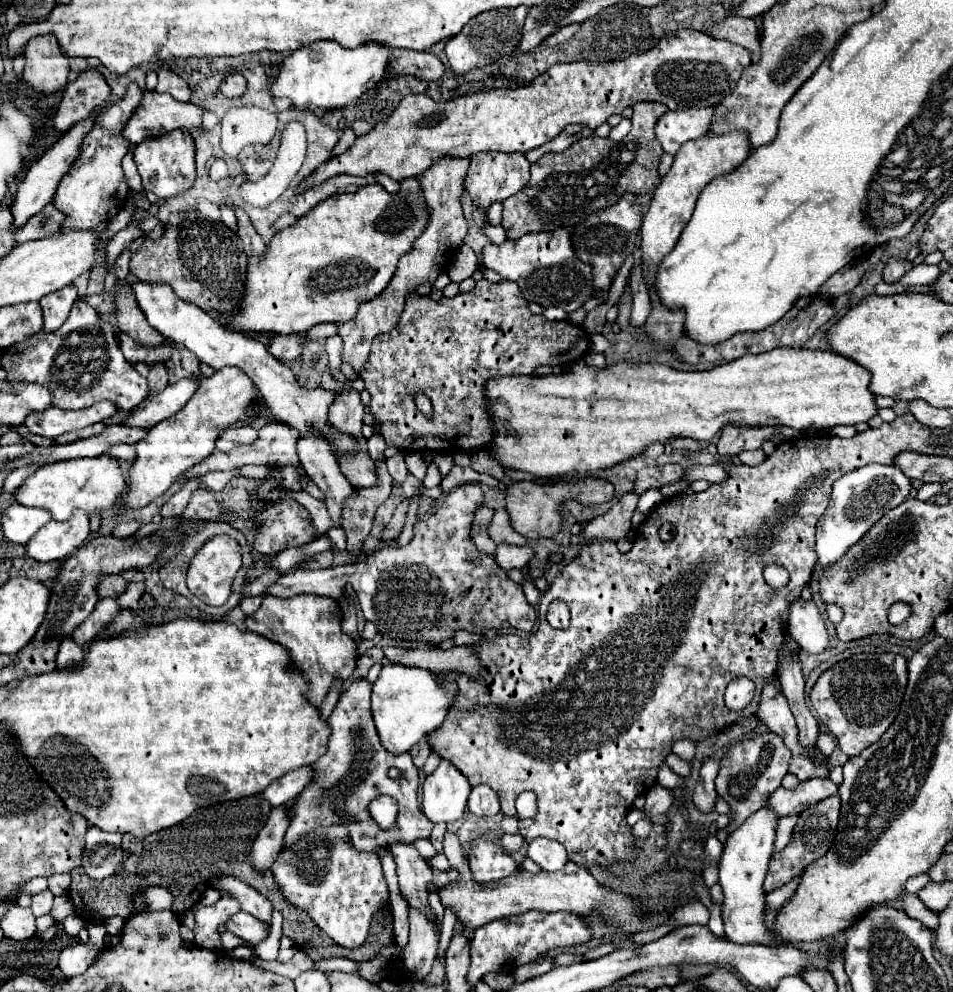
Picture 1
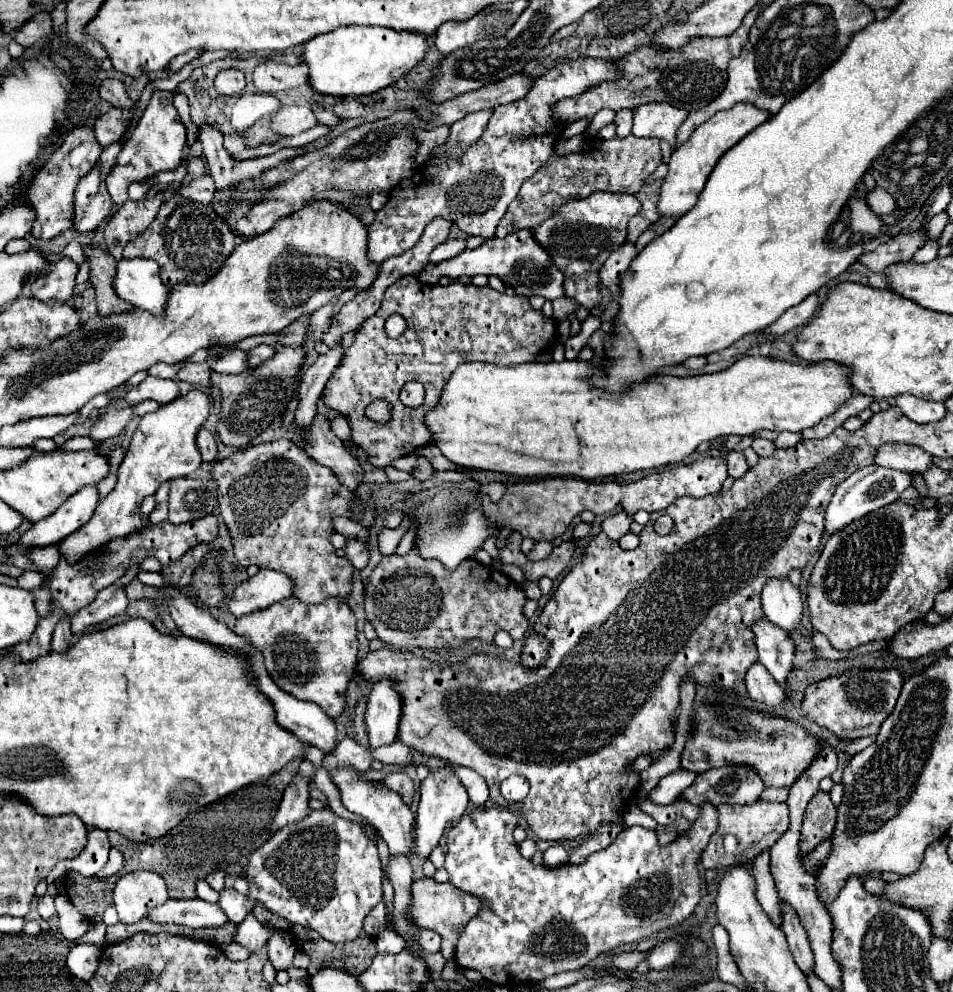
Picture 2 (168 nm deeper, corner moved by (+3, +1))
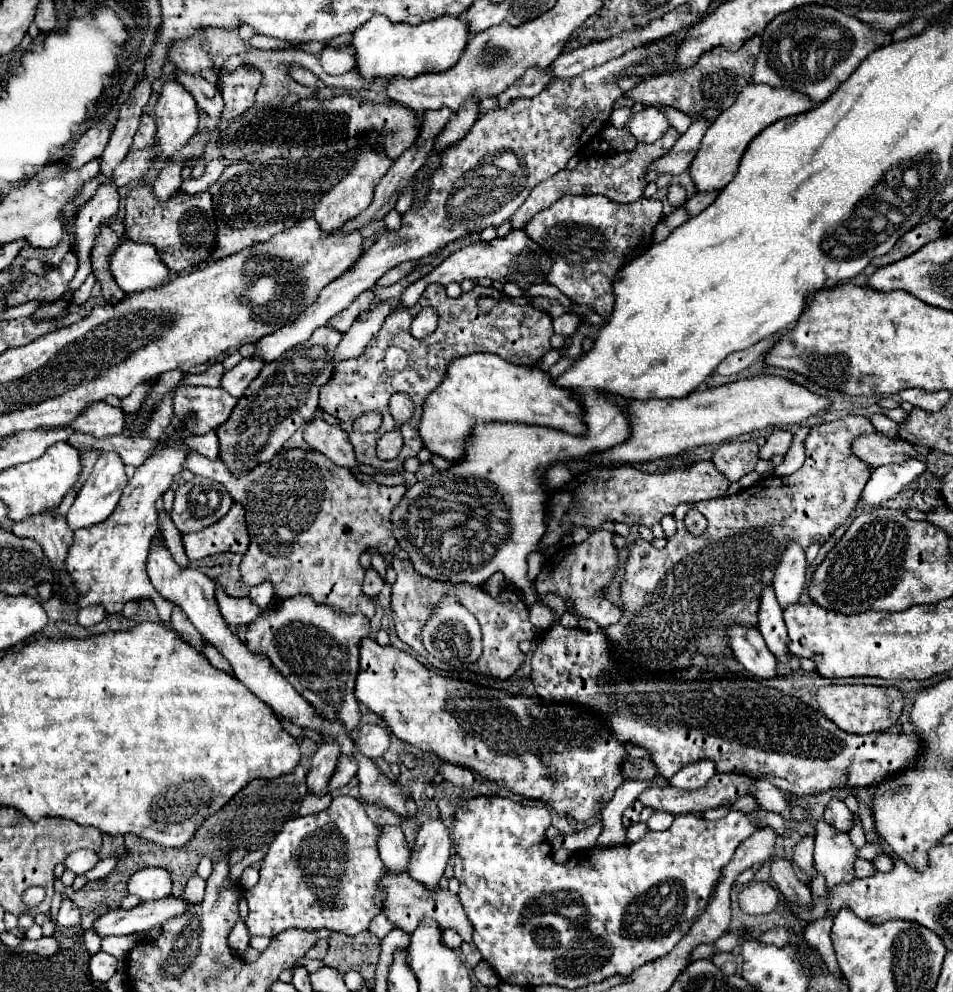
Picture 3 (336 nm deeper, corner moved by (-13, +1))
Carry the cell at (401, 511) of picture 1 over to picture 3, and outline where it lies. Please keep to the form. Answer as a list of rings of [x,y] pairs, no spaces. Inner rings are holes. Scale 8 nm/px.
[[[370,566],[370,568],[366,570],[366,578],[364,578],[364,586],[362,586],[364,594],[368,594],[368,596],[374,598],[374,596],[382,590],[382,586],[384,586],[384,578]]]

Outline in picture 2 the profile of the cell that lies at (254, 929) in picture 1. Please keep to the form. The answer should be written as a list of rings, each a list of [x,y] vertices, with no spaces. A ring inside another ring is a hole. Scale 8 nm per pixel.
[[[200,898],[168,900],[166,904],[150,910],[146,918],[150,918],[156,924],[180,924],[188,928],[222,926],[228,922],[218,904],[208,904]]]

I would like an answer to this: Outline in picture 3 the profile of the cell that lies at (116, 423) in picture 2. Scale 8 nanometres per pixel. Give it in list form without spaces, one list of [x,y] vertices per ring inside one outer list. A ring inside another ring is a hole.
[[[96,402],[86,408],[84,414],[76,418],[76,422],[72,422],[72,428],[86,432],[94,438],[116,436],[124,432],[124,412],[106,402]]]

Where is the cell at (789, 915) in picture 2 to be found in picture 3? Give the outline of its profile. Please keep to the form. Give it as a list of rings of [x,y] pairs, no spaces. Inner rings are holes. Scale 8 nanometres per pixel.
[[[774,856],[770,864],[770,874],[778,890],[784,894],[788,902],[798,904],[798,906],[812,906],[812,892],[808,884],[796,876],[794,866],[788,860]]]

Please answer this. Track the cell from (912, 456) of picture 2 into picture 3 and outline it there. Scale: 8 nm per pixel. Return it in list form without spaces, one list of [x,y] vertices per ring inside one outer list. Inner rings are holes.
[[[884,434],[858,436],[852,442],[852,452],[874,468],[884,464],[904,464],[910,458],[918,458],[918,450],[912,444],[904,440],[892,440]]]

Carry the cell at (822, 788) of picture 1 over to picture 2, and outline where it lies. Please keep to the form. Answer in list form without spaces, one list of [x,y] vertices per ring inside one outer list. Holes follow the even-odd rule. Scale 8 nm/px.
[[[760,800],[748,806],[720,806],[718,820],[720,826],[700,860],[704,870],[714,870],[714,868],[724,870],[736,864],[752,862],[762,850],[768,850],[788,828],[788,806],[778,802],[760,802]]]

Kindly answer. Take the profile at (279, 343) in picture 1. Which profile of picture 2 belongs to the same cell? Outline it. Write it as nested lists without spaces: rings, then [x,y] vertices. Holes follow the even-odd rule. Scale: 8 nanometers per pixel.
[[[258,344],[256,348],[252,348],[252,350],[248,350],[248,354],[246,354],[246,360],[248,360],[248,366],[252,366],[252,368],[256,368],[256,366],[260,366],[262,362],[266,362],[268,358],[272,358],[274,356],[274,346],[268,346],[268,344]]]

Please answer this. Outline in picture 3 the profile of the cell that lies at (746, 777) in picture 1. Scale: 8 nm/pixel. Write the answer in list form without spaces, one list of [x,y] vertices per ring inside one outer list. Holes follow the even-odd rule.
[[[714,774],[708,784],[700,790],[676,790],[674,786],[666,788],[648,788],[644,794],[640,794],[640,802],[644,806],[652,806],[656,810],[666,810],[670,814],[704,814],[706,810],[720,808],[720,806],[730,806],[738,798],[752,794],[752,786],[756,780],[744,776],[744,774]]]

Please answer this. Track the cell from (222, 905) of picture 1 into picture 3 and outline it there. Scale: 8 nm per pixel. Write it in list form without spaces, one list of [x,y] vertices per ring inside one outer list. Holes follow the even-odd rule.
[[[336,796],[330,808],[312,816],[298,816],[286,822],[282,832],[270,844],[270,850],[260,864],[258,884],[244,894],[250,908],[246,918],[250,936],[274,938],[276,934],[282,934],[288,928],[298,930],[328,928],[348,936],[368,930],[372,918],[382,912],[386,898],[384,888],[380,886],[380,880],[386,874],[386,866],[384,862],[380,862],[380,854],[376,852],[378,840],[380,840],[380,826],[366,816],[364,806],[352,796]],[[270,876],[290,876],[290,902],[286,902],[288,886],[274,884],[274,878]]]

